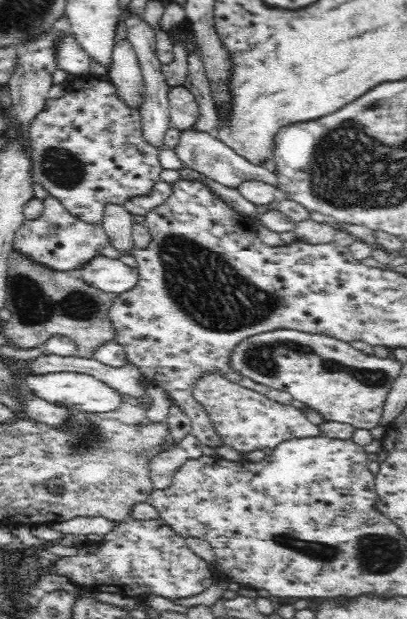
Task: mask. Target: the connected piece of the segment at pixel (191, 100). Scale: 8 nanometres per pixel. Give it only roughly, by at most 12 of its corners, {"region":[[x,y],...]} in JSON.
{"region":[[189,87],[168,92],[172,127],[193,128],[198,102]]}

